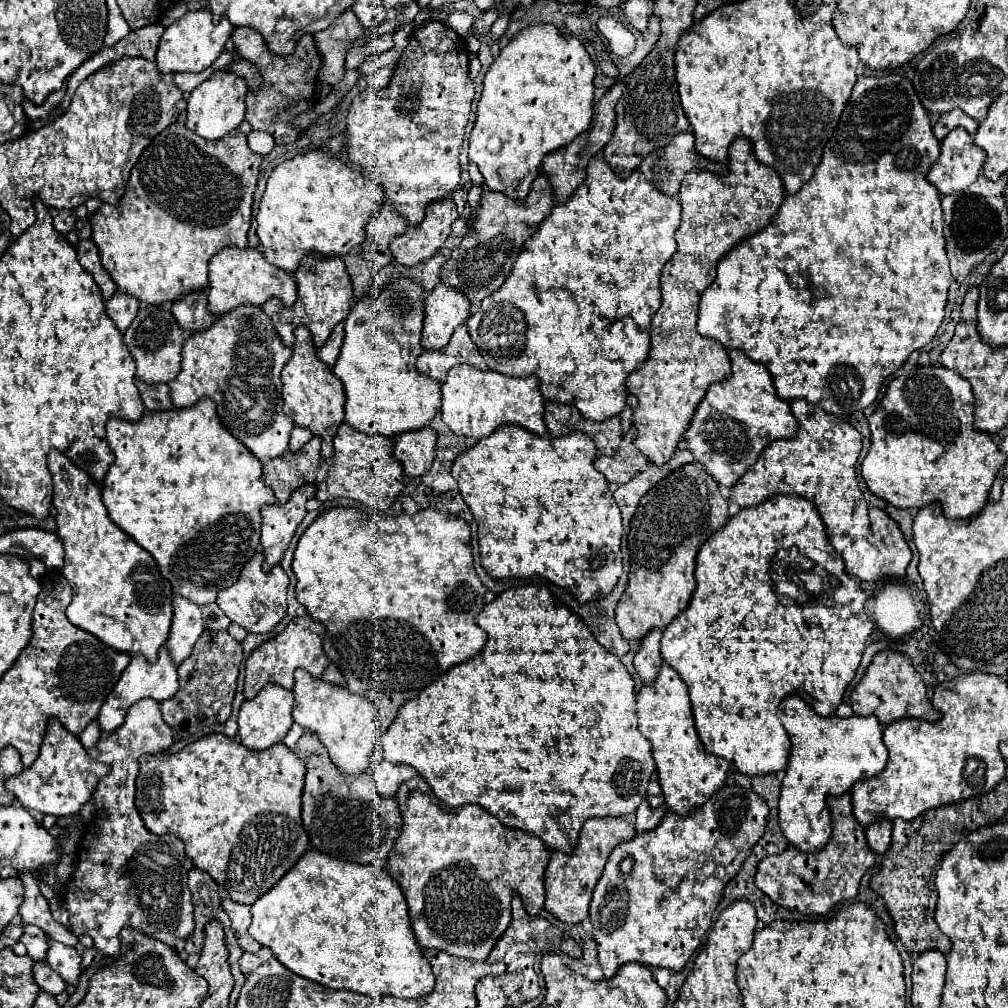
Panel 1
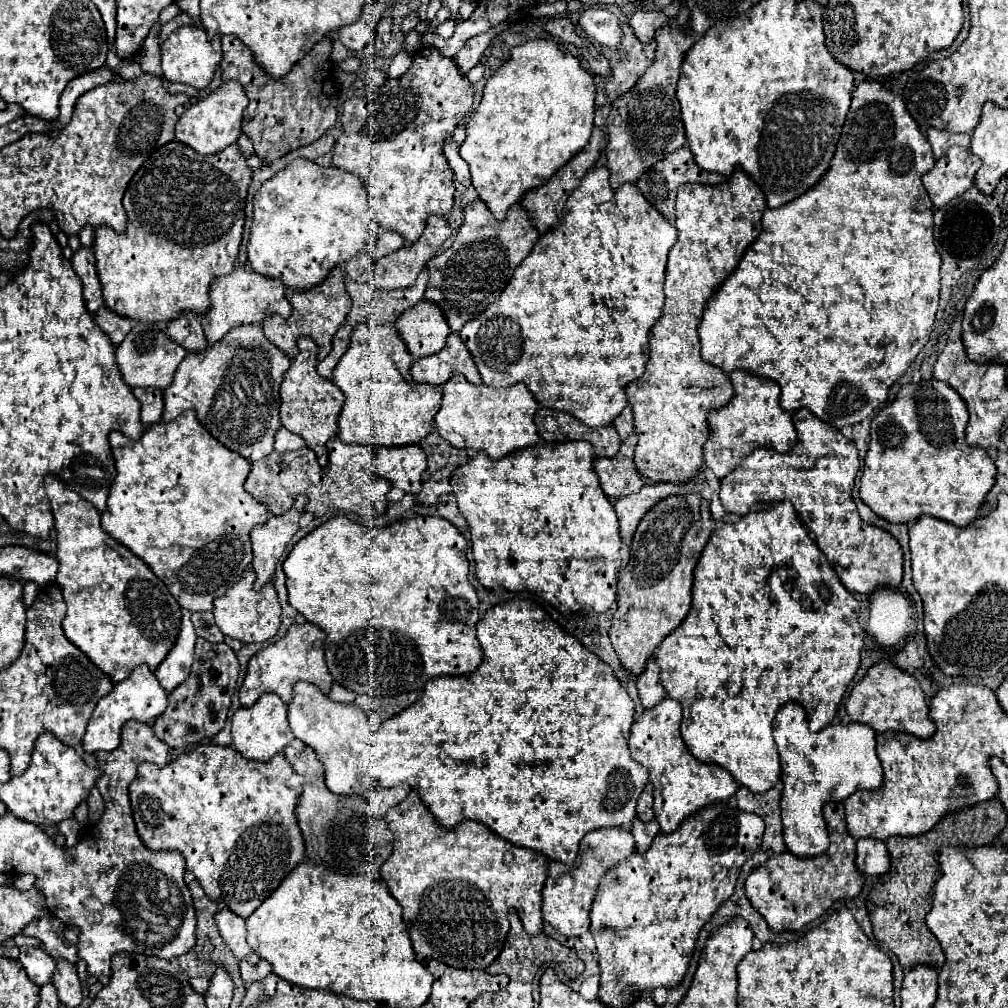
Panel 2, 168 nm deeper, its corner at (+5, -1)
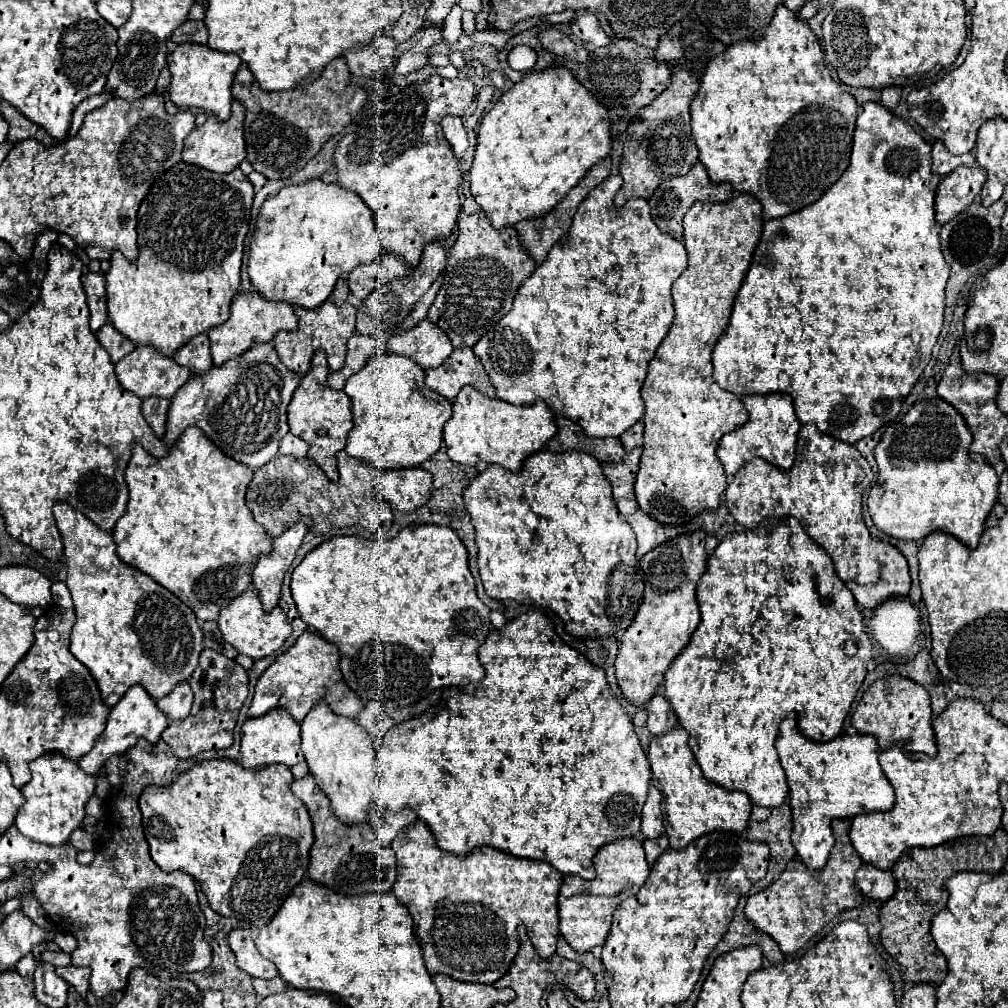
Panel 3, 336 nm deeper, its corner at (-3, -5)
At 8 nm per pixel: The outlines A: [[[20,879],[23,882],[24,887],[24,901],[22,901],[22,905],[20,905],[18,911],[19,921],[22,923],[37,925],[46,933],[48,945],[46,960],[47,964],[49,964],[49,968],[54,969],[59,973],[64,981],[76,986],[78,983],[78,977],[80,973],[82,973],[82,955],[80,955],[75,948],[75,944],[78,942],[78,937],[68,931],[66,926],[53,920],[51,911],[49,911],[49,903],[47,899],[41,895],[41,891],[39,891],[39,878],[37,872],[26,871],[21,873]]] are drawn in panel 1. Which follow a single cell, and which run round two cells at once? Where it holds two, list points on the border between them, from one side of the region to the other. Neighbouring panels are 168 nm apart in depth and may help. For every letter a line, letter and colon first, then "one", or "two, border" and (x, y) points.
A: two, border (46, 936), (48, 935), (61, 943), (74, 947)

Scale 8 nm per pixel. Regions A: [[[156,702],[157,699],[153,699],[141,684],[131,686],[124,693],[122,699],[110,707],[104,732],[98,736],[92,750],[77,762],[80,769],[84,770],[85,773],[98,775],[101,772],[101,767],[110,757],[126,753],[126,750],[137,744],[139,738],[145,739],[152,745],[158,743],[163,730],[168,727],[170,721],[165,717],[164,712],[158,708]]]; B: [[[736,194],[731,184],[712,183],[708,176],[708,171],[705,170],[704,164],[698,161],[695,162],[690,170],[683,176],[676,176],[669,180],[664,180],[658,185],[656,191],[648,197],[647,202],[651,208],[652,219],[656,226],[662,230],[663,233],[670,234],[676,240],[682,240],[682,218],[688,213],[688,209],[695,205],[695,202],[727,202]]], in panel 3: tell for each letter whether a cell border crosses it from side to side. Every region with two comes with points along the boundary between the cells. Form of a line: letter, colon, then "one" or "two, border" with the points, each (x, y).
A: one
B: one

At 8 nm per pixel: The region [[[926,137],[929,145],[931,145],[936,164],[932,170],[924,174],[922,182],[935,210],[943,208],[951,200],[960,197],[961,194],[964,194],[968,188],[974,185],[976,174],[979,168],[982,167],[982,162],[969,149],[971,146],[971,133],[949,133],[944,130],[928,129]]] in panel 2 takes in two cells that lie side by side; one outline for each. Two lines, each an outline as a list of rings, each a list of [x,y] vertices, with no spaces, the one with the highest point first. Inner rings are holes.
[[[928,129],[926,137],[935,159],[942,157],[951,147],[960,146],[969,149],[971,146],[971,133],[949,133],[944,130]]]
[[[960,146],[951,147],[942,157],[936,159],[934,168],[922,178],[933,209],[943,208],[954,198],[964,194],[974,185],[981,167],[980,158],[970,149]]]

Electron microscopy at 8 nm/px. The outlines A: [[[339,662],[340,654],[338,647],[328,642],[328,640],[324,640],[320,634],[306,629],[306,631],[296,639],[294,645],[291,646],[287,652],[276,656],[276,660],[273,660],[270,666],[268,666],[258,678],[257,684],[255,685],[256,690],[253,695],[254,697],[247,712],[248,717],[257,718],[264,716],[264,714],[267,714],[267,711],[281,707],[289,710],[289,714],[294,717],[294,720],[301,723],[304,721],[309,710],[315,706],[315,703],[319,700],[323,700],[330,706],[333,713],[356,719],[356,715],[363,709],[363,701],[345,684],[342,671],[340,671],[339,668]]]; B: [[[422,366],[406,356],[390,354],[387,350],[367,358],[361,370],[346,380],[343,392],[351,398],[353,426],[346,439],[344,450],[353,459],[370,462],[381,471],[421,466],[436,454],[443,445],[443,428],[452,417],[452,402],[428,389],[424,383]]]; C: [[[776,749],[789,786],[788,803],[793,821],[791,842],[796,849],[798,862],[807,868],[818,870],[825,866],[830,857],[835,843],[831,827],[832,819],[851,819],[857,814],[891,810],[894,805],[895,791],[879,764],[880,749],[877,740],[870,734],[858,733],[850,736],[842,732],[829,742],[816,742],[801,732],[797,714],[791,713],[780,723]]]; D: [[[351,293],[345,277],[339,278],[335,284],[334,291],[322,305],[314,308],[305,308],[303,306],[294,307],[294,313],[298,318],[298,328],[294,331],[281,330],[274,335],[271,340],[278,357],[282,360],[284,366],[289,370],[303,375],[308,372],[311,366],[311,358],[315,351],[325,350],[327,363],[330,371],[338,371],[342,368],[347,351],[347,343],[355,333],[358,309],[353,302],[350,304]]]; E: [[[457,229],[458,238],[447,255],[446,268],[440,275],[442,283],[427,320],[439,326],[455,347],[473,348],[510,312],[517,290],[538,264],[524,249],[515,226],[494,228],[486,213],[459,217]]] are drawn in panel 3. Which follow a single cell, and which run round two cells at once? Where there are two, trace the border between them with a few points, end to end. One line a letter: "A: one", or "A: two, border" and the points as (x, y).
A: one
B: one
C: one
D: one
E: one

